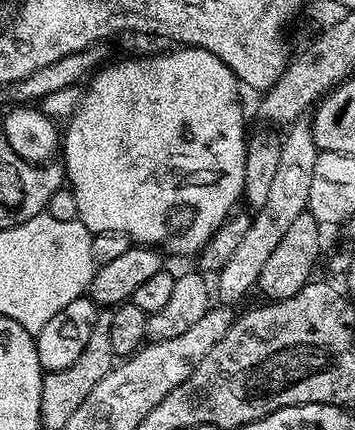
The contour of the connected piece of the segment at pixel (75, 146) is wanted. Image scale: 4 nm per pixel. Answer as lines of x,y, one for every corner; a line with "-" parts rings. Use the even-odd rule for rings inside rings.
200,46
168,49
172,50
165,54
152,54
149,58
128,58
125,62
109,61
91,75
87,83
88,91
82,94
76,109
67,119
68,127
65,125
62,130
62,165
67,185
74,192
74,200
78,200
78,220
89,232
122,232
133,243
142,246
159,248
164,252
169,250
172,254
196,256
214,236
216,229
228,221
234,210
232,205
241,201
244,192
248,143
246,133
244,134
244,110
240,107
241,87
232,69
222,64
222,60
214,56
214,52
206,52

